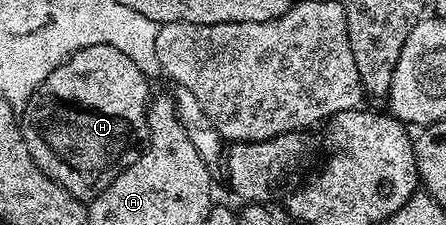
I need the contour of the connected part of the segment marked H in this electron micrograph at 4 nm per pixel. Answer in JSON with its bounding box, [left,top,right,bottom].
[19,45,150,201]

